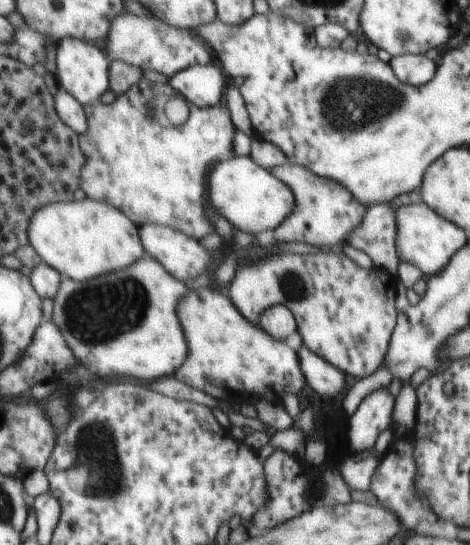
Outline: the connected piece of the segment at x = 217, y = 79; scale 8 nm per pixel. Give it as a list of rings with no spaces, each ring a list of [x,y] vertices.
[[[216,61],[178,71],[169,78],[168,83],[180,97],[186,99],[189,106],[212,108],[221,104],[221,98],[225,97],[225,79]]]

